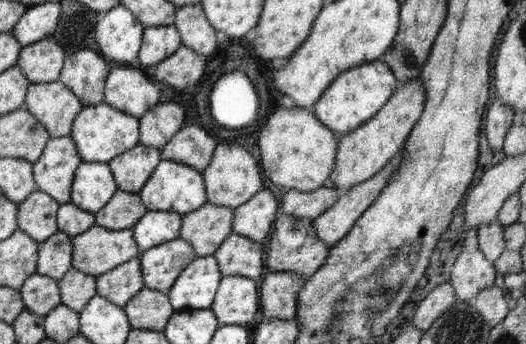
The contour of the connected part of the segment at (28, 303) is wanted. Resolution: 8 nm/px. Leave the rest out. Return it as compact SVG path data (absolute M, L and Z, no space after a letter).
M39 273L32 274L20 288L25 309L37 315L47 315L61 305L58 281Z

